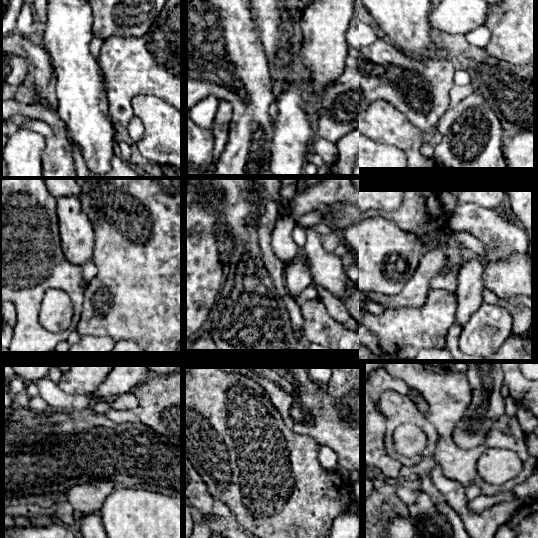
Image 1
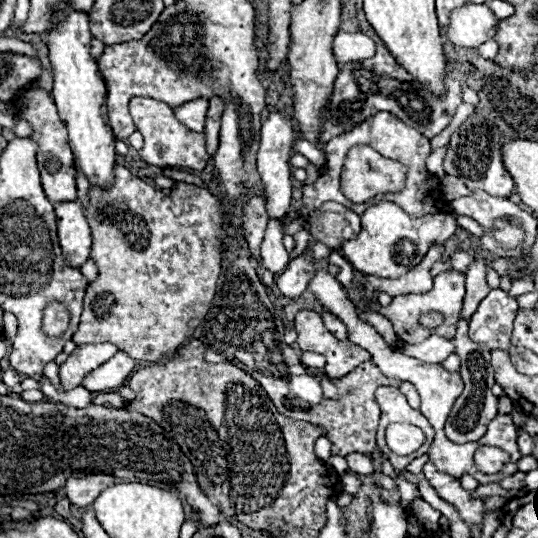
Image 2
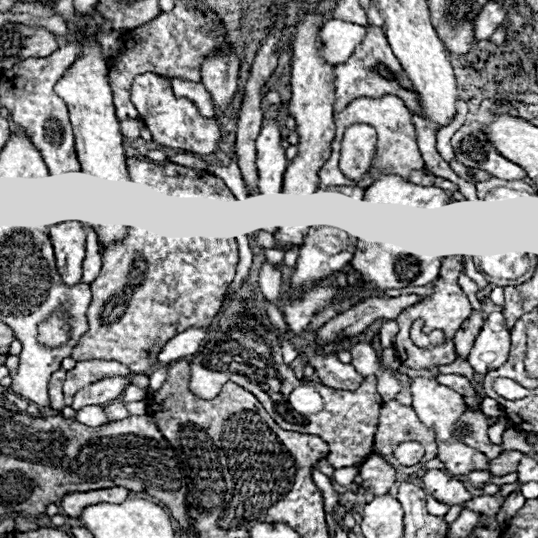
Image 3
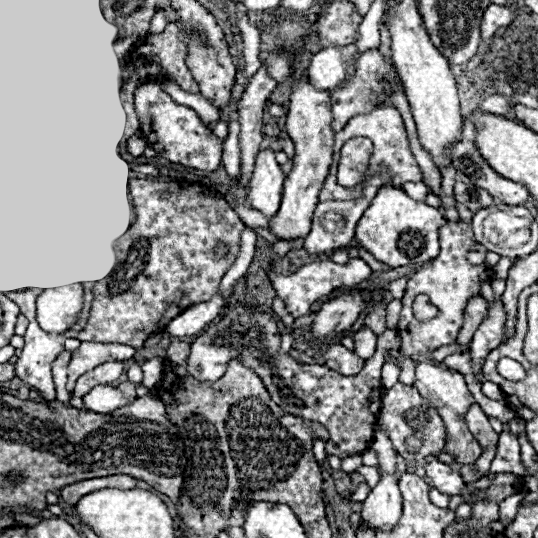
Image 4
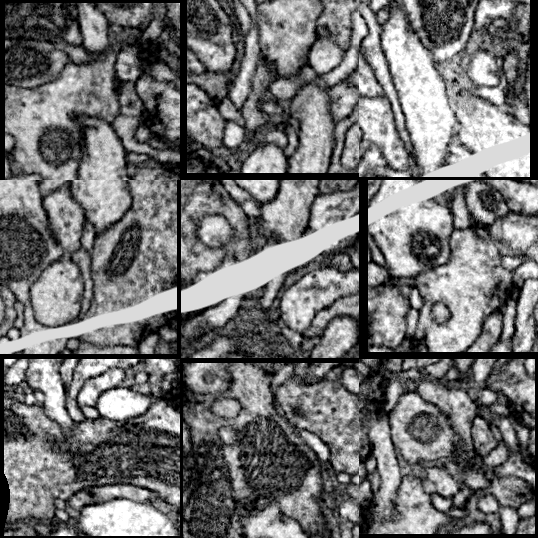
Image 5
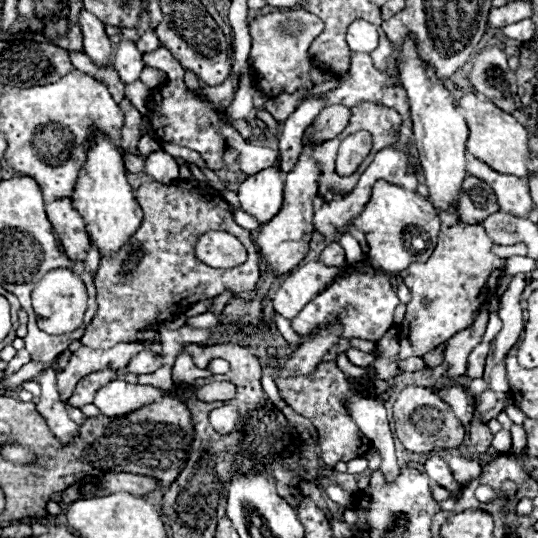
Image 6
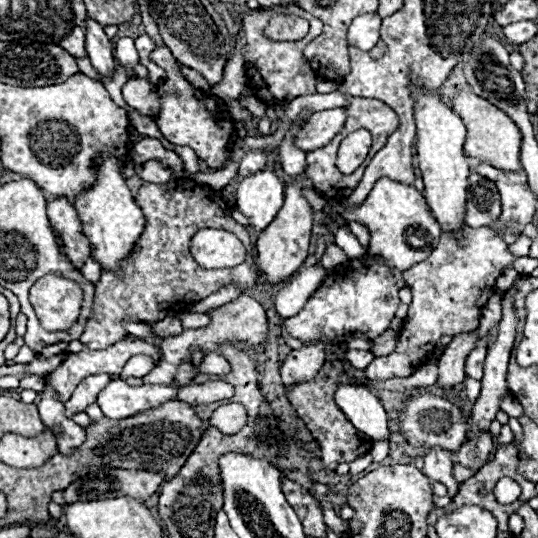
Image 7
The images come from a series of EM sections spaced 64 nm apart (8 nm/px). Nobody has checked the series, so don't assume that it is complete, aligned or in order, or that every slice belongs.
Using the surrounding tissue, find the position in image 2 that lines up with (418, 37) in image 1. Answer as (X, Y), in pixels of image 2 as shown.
(423, 50)

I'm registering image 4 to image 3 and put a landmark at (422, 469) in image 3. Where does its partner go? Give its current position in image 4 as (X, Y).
(423, 459)

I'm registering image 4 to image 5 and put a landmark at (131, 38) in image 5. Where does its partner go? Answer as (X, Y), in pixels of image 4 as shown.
(129, 43)

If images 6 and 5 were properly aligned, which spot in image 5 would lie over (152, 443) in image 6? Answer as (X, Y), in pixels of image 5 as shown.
(161, 454)

